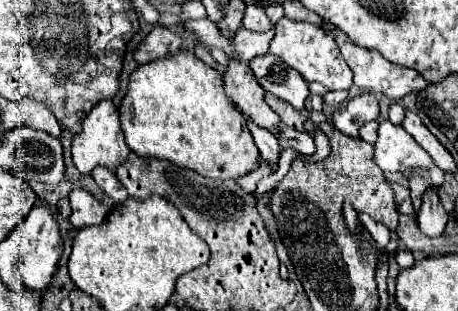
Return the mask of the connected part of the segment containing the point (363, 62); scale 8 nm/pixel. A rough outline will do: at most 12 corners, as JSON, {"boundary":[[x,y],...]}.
{"boundary":[[330,22],[354,84],[398,100],[428,86],[416,70],[356,46]]}

